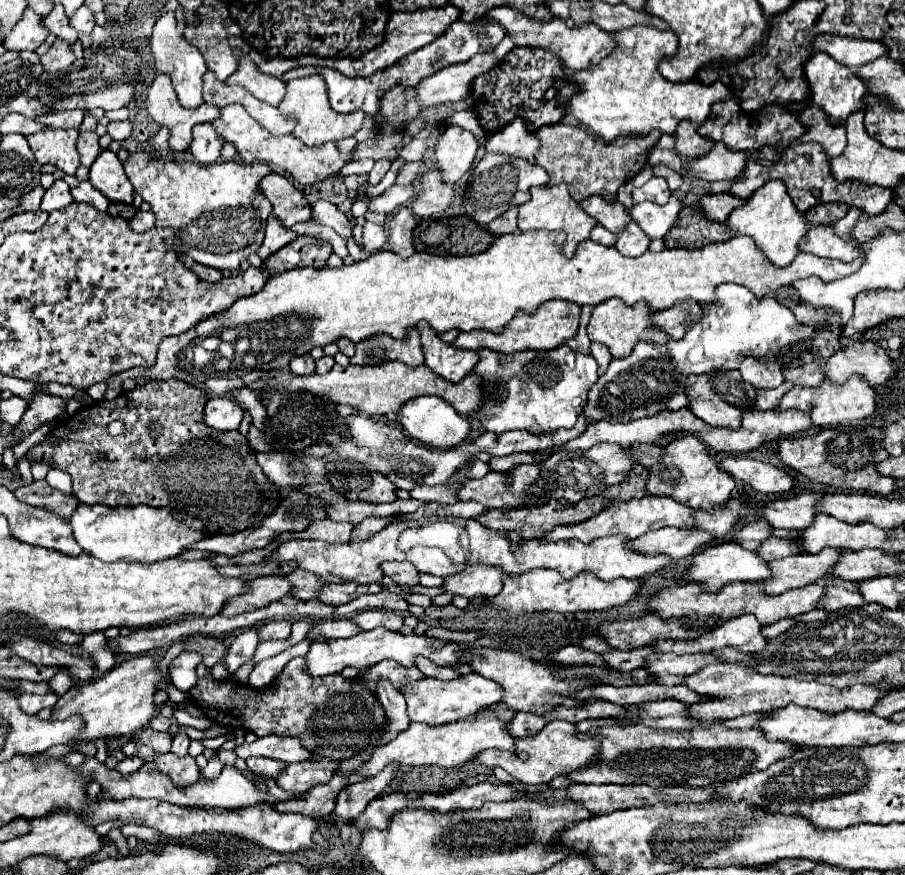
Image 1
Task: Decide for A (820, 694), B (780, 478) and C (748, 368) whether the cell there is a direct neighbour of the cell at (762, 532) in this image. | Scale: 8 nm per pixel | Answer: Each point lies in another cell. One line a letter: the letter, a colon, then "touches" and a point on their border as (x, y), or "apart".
A: apart
B: apart
C: apart

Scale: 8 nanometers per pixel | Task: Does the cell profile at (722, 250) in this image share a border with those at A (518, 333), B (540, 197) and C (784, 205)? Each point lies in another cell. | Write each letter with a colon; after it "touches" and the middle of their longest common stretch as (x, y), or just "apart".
A: touches (524, 311)
B: touches (575, 249)
C: touches (763, 253)

